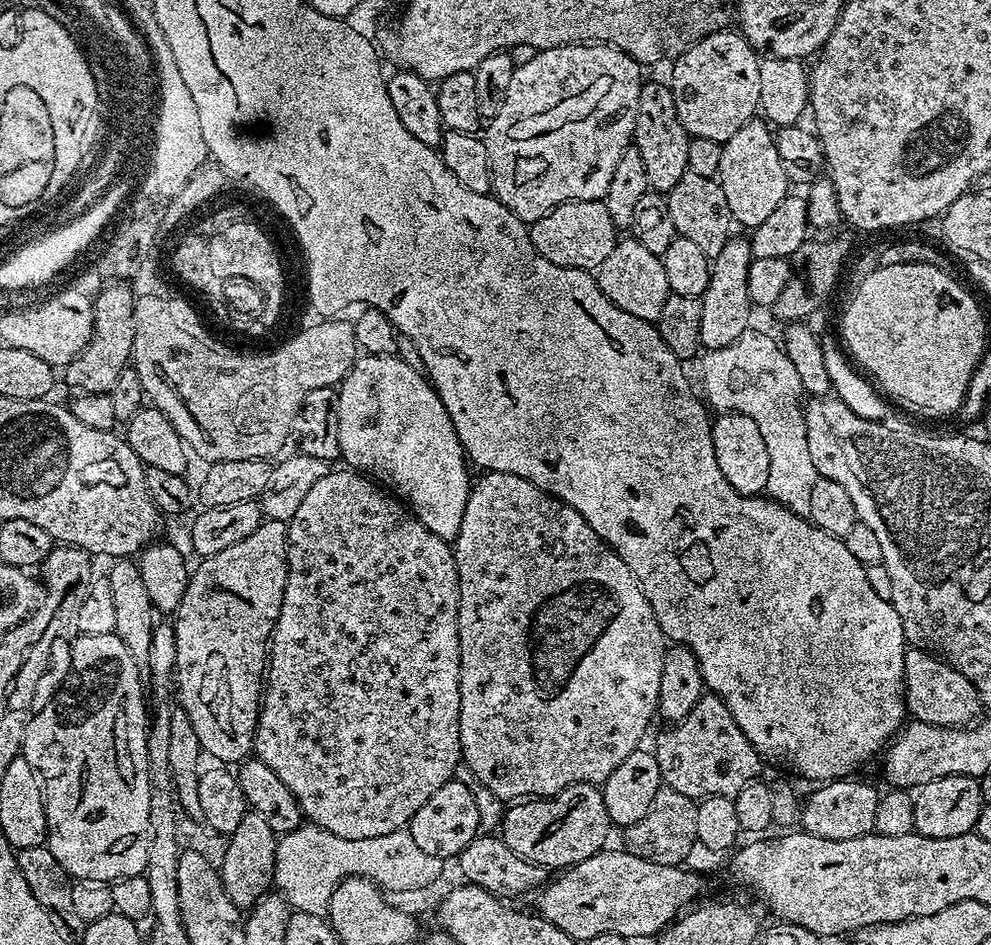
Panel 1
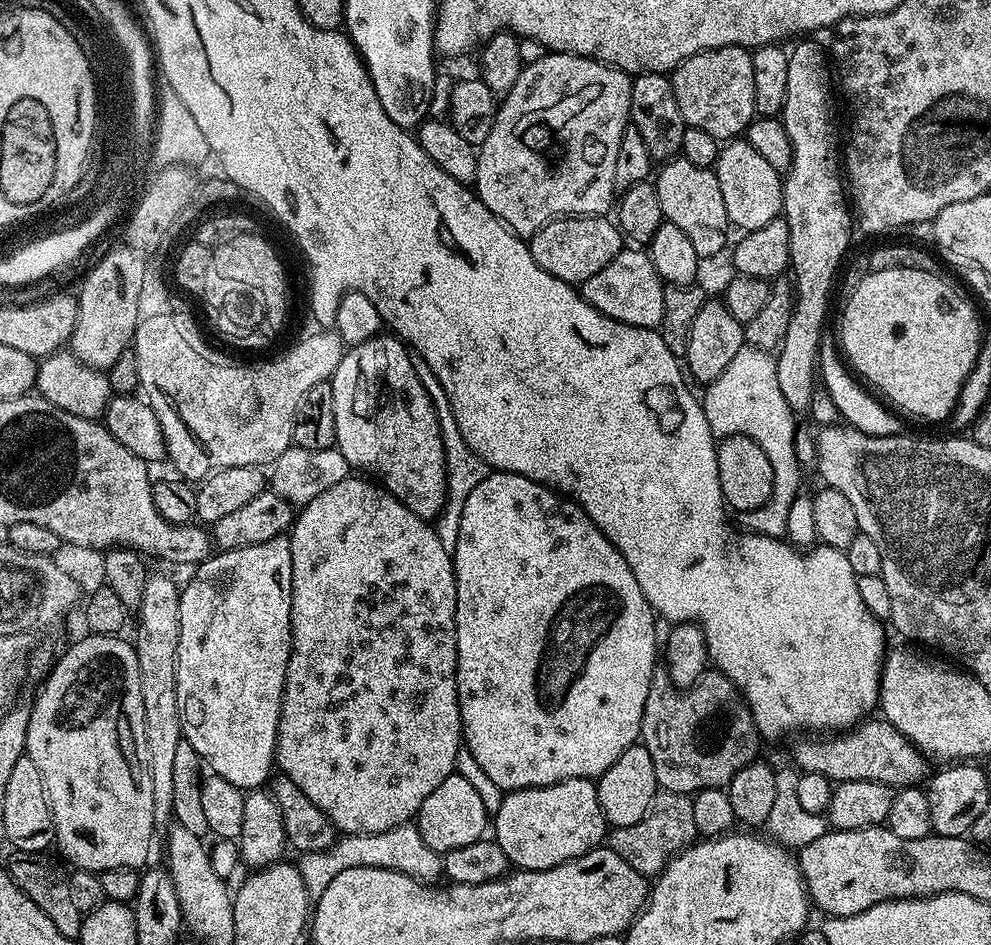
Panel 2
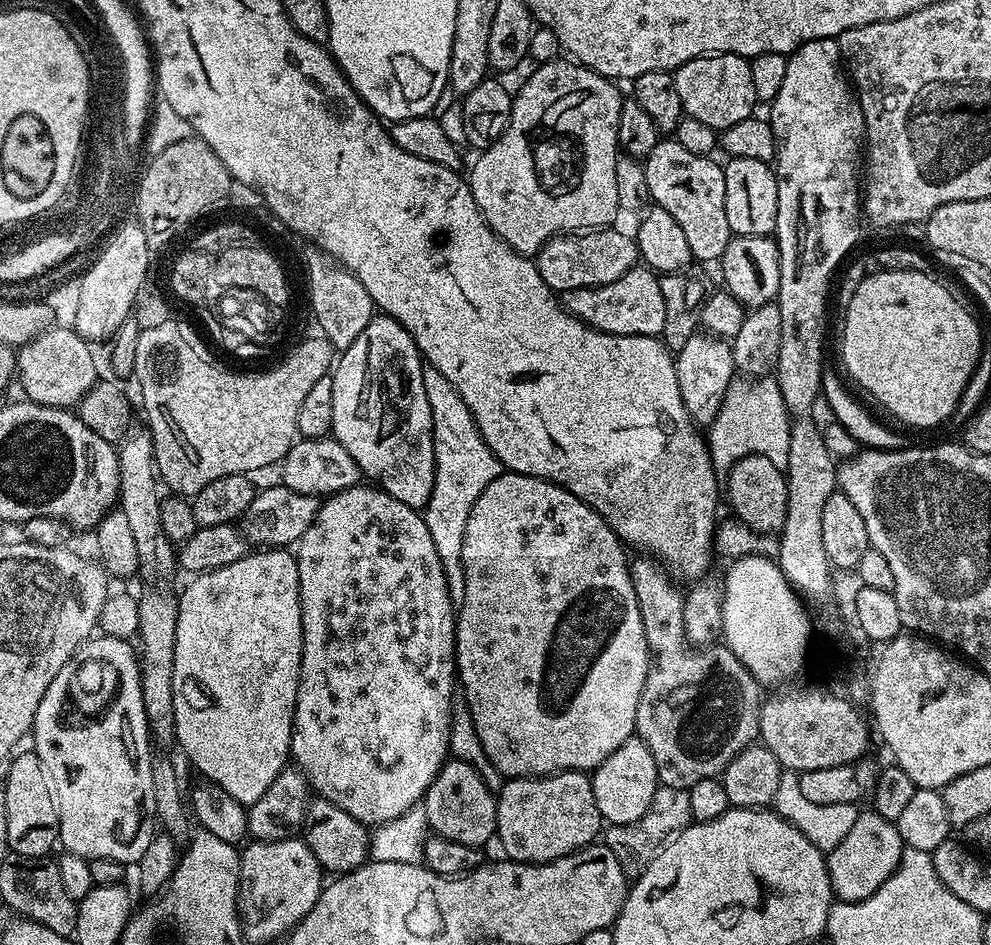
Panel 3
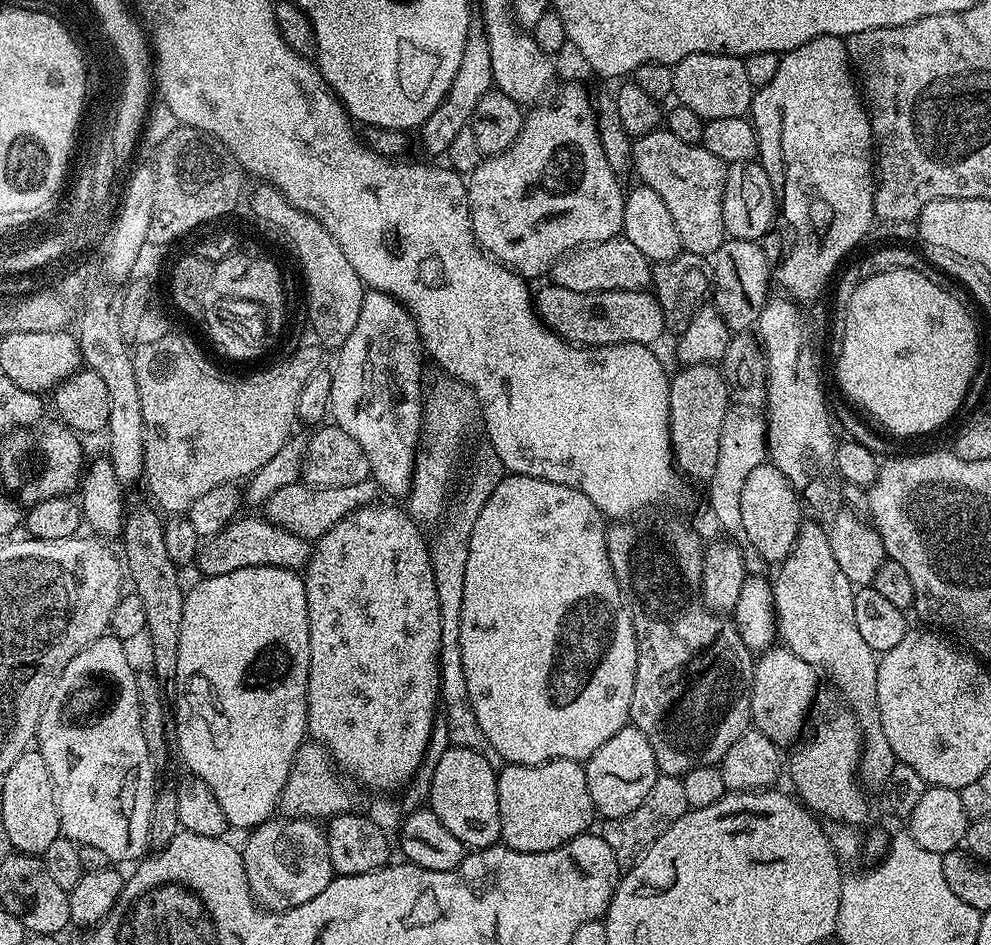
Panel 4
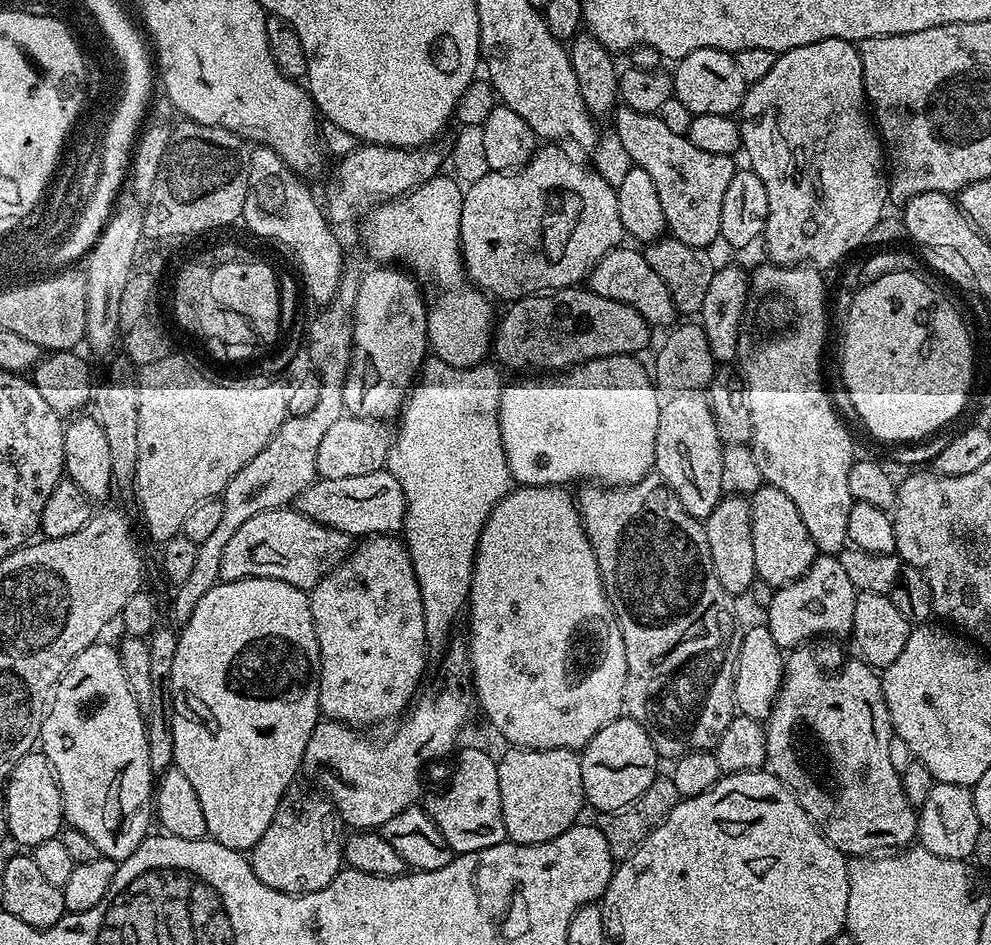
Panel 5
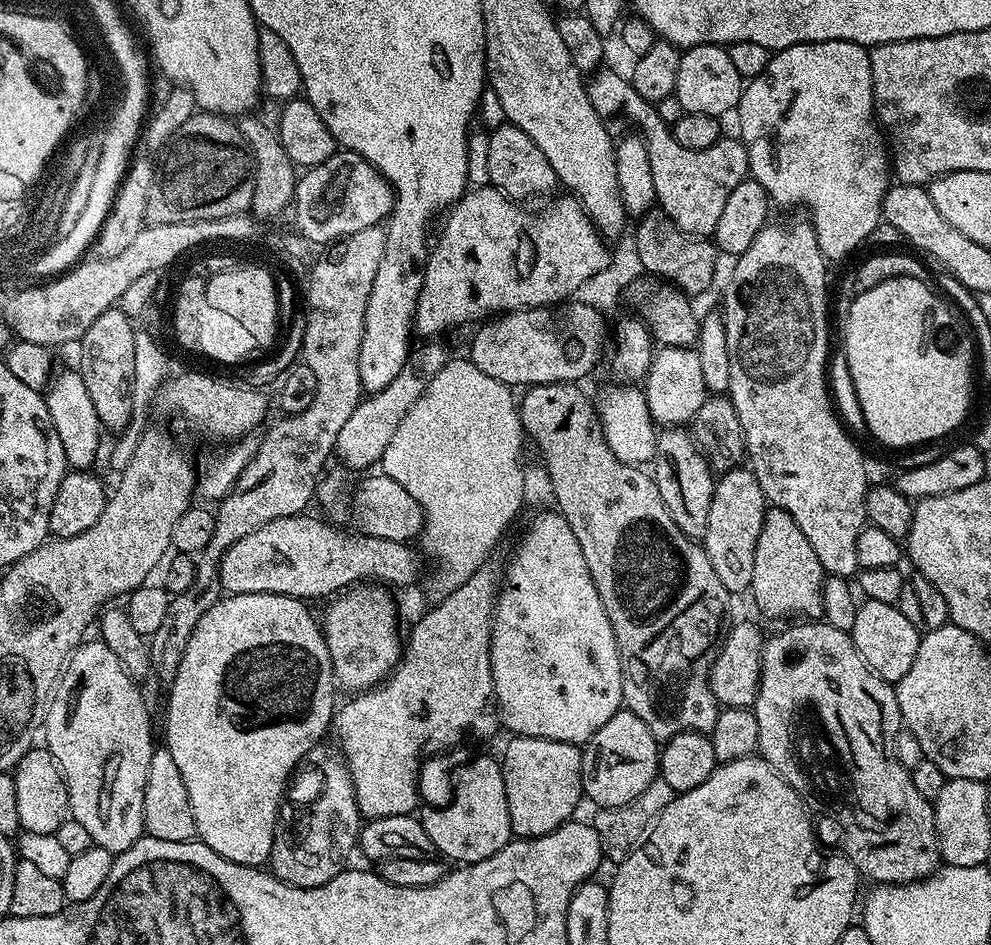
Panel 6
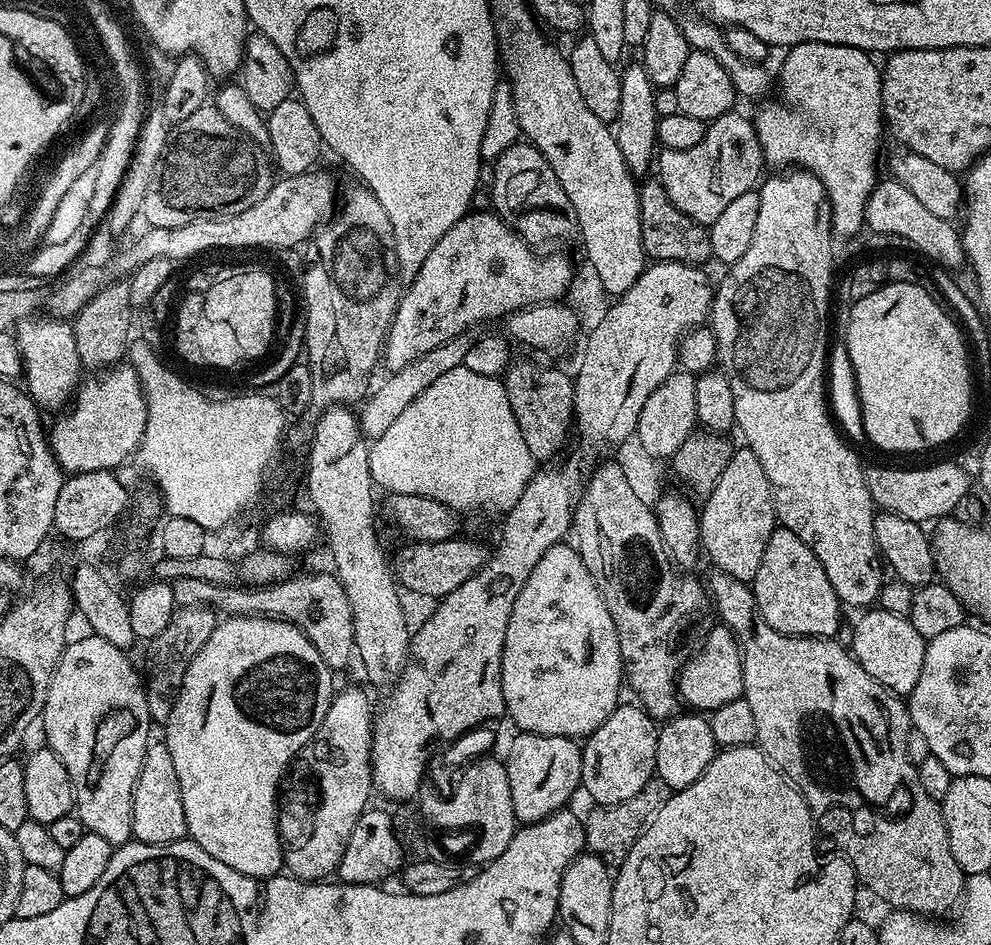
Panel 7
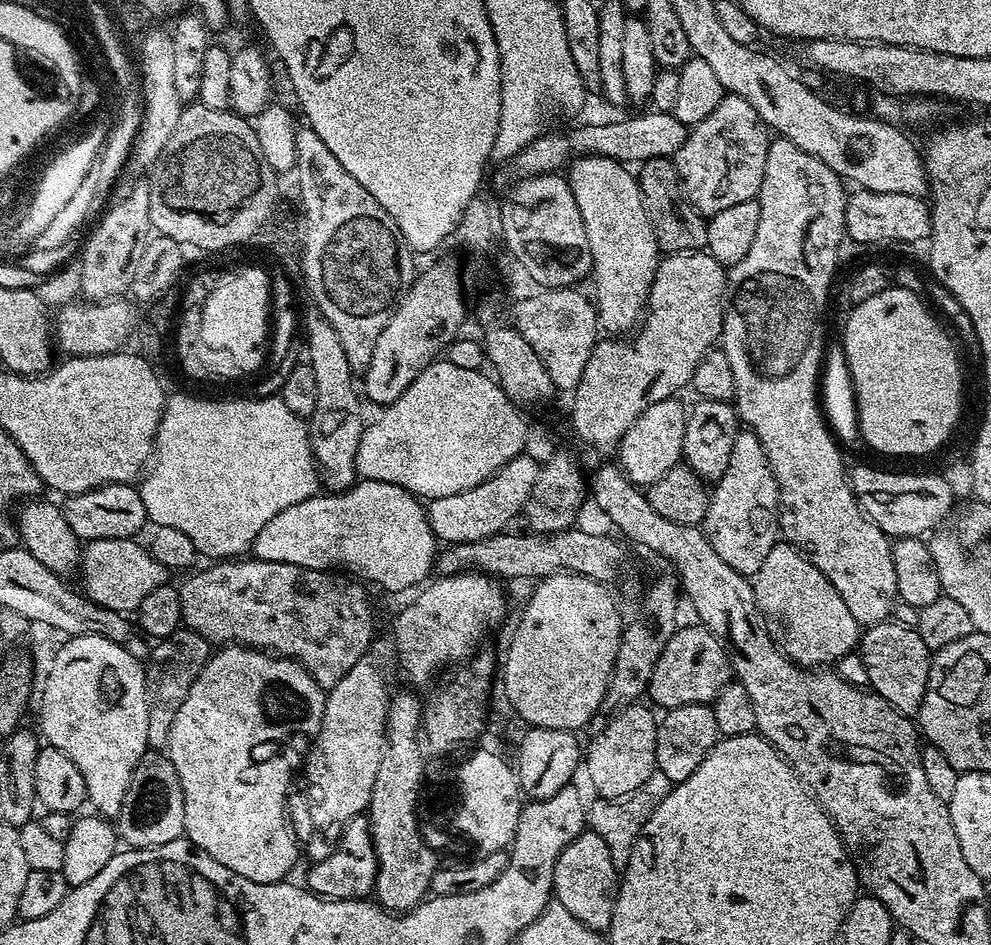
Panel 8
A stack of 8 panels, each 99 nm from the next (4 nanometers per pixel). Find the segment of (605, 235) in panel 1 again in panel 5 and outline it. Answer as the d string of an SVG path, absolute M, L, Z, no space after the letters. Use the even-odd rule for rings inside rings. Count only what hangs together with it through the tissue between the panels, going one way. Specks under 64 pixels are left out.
M627 246L610 250L596 261L591 272L588 273L586 287L594 294L602 294L602 298L614 298L614 302L634 306L634 310L638 310L638 314L646 318L649 326L668 323L671 325L677 319L678 313L670 298L670 290L666 290L666 282L662 282L662 278L658 278L658 274L650 270L650 262L646 262L643 251L635 252Z

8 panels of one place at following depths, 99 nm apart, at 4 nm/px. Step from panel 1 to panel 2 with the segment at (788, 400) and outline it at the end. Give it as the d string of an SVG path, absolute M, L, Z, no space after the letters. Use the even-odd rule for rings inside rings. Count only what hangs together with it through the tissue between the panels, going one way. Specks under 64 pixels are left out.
M745 346L731 359L718 378L709 383L702 392L702 403L706 422L710 422L712 435L717 438L725 436L749 436L762 446L774 470L772 496L757 512L745 512L739 517L739 527L745 532L757 536L787 537L786 518L790 518L790 506L794 498L801 495L800 472L802 466L796 453L797 413L782 396L782 386L778 386L776 358L771 351Z

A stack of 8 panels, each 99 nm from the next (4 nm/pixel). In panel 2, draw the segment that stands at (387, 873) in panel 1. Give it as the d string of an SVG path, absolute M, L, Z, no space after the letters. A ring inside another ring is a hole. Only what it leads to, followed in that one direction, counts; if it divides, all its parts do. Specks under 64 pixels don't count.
M415 823L399 824L385 832L354 832L341 835L329 848L321 852L306 852L299 857L298 867L302 874L302 882L306 882L309 897L318 898L342 874L342 870L370 866L385 868L406 874L424 884L432 884L441 879L444 870L444 857L439 852L430 850L426 842L422 842L422 834Z

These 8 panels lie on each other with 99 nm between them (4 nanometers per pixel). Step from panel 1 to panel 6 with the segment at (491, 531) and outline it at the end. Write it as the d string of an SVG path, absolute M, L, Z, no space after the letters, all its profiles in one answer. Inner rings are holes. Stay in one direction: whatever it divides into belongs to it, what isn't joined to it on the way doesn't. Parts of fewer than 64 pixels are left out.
M559 511L544 512L536 516L528 524L524 537L520 540L520 549L516 552L516 564L512 564L502 576L500 595L496 598L496 613L492 615L492 637L490 638L490 666L496 691L494 703L498 709L499 719L509 728L509 733L518 736L537 736L547 740L557 740L567 744L583 745L598 729L606 726L616 712L621 711L624 702L622 690L622 674L620 673L620 655L614 638L614 630L610 626L610 618L606 618L606 610L602 606L602 598L598 598L598 590L590 578L590 570L586 566L586 558L582 558L582 546L578 546L578 538L574 538L574 530L570 530L570 522L561 516Z

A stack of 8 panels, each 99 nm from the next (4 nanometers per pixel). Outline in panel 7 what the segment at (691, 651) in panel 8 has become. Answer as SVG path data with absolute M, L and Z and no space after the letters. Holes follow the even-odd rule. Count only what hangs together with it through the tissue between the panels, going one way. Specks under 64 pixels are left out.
M726 626L712 629L708 637L704 640L704 645L696 653L689 655L684 661L683 668L680 669L678 677L678 695L685 705L689 704L689 709L699 710L704 714L711 714L718 706L726 706L726 702L734 702L744 695L744 667L740 657L740 643L736 640L736 635Z

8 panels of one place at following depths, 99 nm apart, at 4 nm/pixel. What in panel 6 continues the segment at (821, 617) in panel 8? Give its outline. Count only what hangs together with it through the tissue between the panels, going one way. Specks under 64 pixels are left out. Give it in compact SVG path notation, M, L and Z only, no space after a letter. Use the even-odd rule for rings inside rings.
M769 507L764 514L762 534L758 534L758 546L754 550L754 578L750 589L750 597L756 608L764 616L773 616L780 620L783 616L792 618L820 618L824 616L824 582L826 573L822 562L818 562L818 554L814 554L814 546L806 539L806 534L798 530L798 522L786 510Z

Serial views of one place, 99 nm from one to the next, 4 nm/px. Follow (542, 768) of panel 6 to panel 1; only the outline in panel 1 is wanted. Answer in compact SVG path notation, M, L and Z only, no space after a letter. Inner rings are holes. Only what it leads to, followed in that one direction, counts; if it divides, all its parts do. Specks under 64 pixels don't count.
M571 784L556 796L528 798L505 807L504 821L500 824L498 832L506 846L510 846L510 850L514 850L514 854L518 854L523 860L538 864L545 870L563 870L578 862L586 862L586 858L605 851L608 828L610 829L610 821L606 814L603 791L595 784Z

